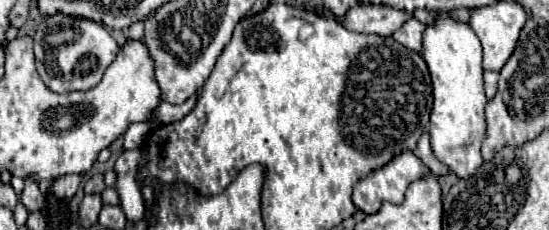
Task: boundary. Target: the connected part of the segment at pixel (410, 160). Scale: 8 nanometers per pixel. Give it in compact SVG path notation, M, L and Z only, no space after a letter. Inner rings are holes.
M403 151L387 165L373 169L367 177L359 179L353 187L353 203L365 213L375 213L383 201L401 203L409 183L427 173L425 165L411 153Z

